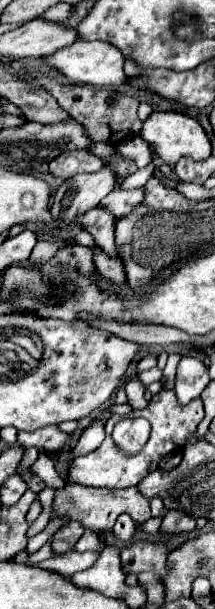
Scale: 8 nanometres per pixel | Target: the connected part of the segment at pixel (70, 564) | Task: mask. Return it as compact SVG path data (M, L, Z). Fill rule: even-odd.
M70 550L62 556L54 556L54 558L48 558L48 560L42 560L38 562L36 566L48 570L48 572L54 572L54 574L60 574L60 576L72 576L80 570L86 570L90 568L94 562L96 562L98 554L80 554L76 550Z

